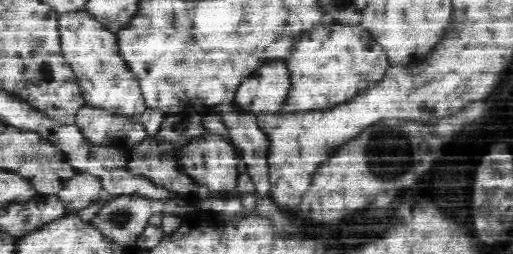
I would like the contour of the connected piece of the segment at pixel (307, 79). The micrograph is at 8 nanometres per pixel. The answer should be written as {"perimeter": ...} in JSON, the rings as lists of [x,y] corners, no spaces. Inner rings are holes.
{"perimeter":[[[327,21],[315,28],[303,29],[296,36],[285,63],[290,76],[287,95],[277,113],[294,114],[325,109],[353,97],[365,87],[379,81],[389,66],[387,52],[376,43],[370,31],[360,24],[339,24]]]}

